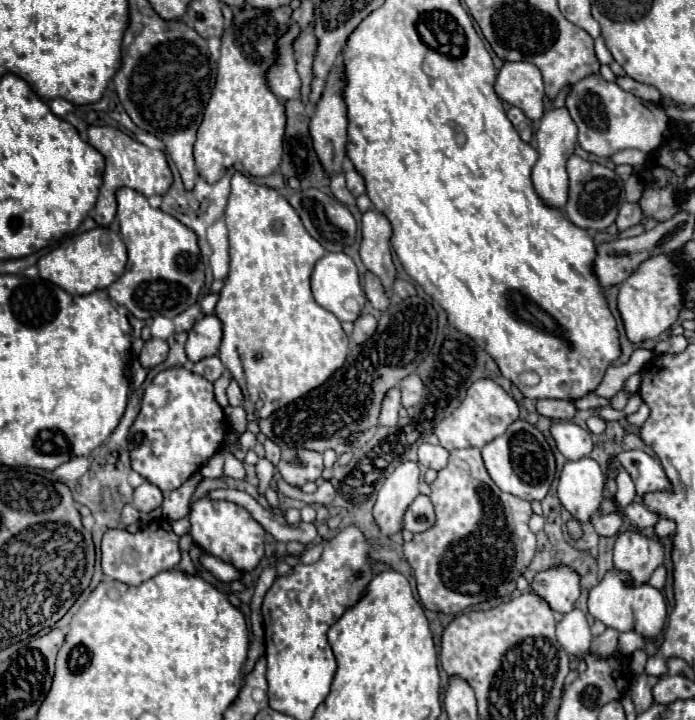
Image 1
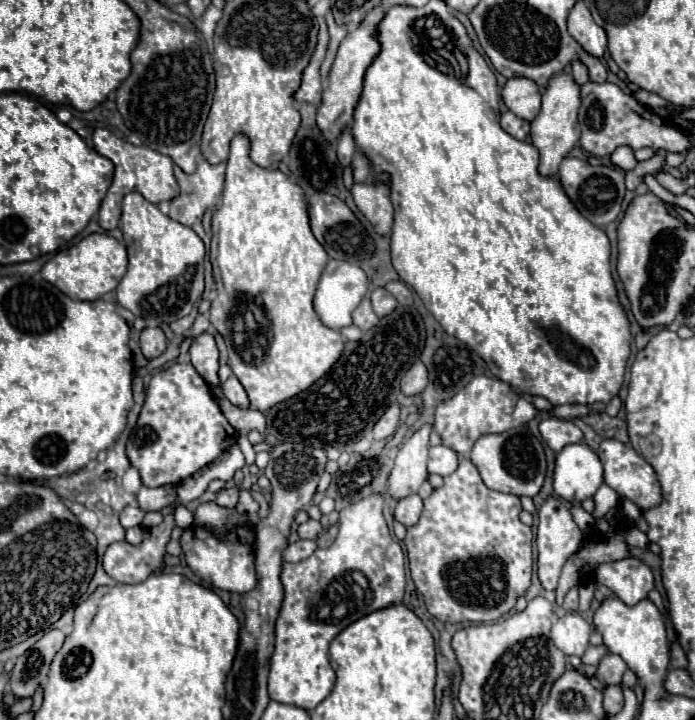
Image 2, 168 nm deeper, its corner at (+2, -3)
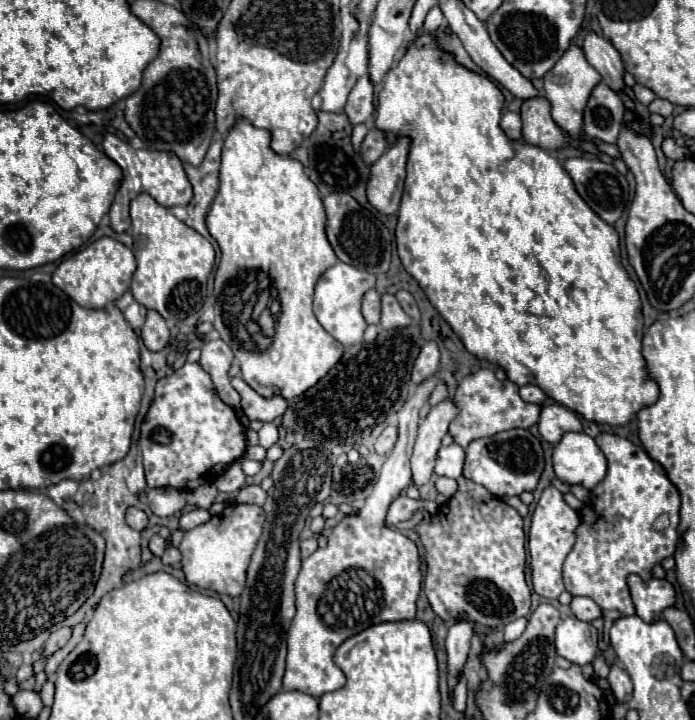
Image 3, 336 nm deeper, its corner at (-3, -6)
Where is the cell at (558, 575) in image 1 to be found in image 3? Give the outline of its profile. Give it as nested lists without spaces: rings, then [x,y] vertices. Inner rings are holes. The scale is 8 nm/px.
[[[573,597],[573,601],[571,601],[569,607],[571,607],[573,615],[577,619],[581,619],[581,621],[593,621],[593,619],[601,617],[601,609],[589,597]]]

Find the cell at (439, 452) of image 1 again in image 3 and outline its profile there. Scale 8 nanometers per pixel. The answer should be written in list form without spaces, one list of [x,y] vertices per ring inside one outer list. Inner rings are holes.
[[[451,443],[449,447],[441,447],[437,453],[435,473],[457,479],[463,473],[463,461],[465,461],[465,451],[457,443]]]

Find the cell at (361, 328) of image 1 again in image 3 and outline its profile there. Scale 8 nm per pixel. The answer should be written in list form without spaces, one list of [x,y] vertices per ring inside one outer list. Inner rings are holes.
[[[371,289],[363,295],[363,317],[369,325],[379,325],[379,315],[381,315],[381,305],[379,305],[381,295]]]

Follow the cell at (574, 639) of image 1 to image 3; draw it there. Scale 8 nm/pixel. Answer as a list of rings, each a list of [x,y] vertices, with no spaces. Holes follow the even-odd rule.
[[[567,617],[557,625],[557,653],[575,665],[585,665],[595,659],[597,629],[591,623]]]

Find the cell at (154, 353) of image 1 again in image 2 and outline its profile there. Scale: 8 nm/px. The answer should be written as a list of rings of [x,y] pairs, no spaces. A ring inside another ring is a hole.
[[[146,326],[140,332],[140,348],[146,358],[156,358],[166,350],[166,336],[158,326]]]

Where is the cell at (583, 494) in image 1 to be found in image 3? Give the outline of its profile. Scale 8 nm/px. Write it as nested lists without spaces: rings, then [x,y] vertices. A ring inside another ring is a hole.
[[[565,433],[553,451],[557,479],[591,491],[607,473],[607,459],[595,439],[585,433]]]

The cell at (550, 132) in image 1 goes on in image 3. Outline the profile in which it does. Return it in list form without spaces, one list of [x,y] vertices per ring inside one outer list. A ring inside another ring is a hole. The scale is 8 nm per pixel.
[[[573,43],[569,51],[557,61],[557,65],[543,77],[545,79],[545,97],[551,103],[553,121],[563,129],[563,133],[571,139],[579,139],[583,133],[583,109],[587,105],[587,97],[593,87],[601,81],[599,73],[587,63],[583,51]]]

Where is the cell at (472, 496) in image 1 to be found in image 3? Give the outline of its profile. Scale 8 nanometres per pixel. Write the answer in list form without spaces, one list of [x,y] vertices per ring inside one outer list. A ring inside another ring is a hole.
[[[461,475],[457,479],[455,495],[445,505],[441,505],[435,515],[423,511],[423,519],[415,525],[415,531],[425,547],[427,573],[423,591],[435,615],[439,615],[443,621],[455,621],[459,613],[467,613],[467,617],[471,617],[471,623],[479,623],[485,627],[503,627],[517,617],[529,615],[531,589],[525,579],[527,539],[523,531],[523,519],[501,497],[495,497],[491,491],[483,489],[483,485],[475,485]]]

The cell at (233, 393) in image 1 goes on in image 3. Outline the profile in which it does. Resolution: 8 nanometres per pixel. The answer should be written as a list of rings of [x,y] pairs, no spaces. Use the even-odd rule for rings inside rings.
[[[233,377],[231,385],[235,387],[235,391],[241,397],[241,407],[243,413],[249,419],[259,419],[259,421],[275,421],[277,417],[281,417],[287,409],[287,401],[283,397],[273,397],[273,399],[265,399],[261,395],[257,395],[241,377]]]

